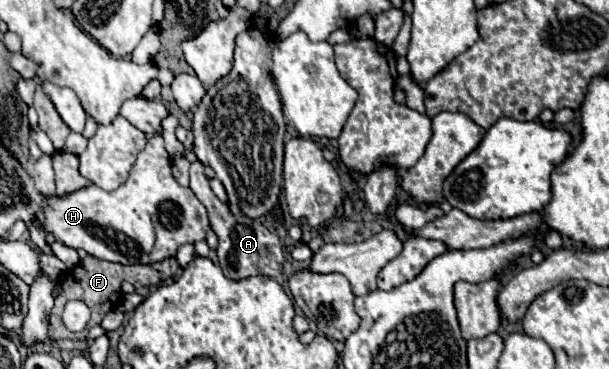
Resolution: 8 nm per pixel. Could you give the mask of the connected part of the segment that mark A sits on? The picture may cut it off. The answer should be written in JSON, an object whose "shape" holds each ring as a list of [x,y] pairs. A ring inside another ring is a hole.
{"shape":[[[198,160],[190,166],[190,190],[198,196],[198,200],[208,210],[210,226],[216,232],[218,242],[220,242],[218,248],[216,248],[218,262],[220,262],[220,268],[222,268],[226,278],[230,278],[230,280],[244,280],[248,276],[258,276],[258,274],[262,274],[262,276],[278,276],[282,272],[284,254],[282,254],[282,246],[280,246],[278,236],[272,234],[264,224],[260,224],[256,220],[250,220],[246,216],[234,216],[230,212],[228,204],[220,202],[212,194],[210,186],[208,186],[208,178],[204,176],[202,164]]]}

